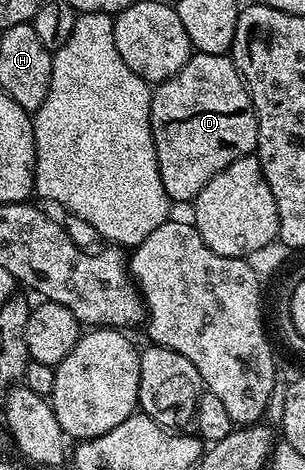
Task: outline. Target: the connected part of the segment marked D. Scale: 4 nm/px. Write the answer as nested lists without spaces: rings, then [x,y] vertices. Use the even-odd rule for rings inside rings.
[[[196,52],[188,59],[186,66],[170,79],[155,85],[150,102],[150,126],[154,138],[154,150],[158,154],[158,174],[162,174],[162,186],[166,186],[169,200],[195,201],[196,195],[230,162],[255,153],[258,142],[258,122],[252,105],[252,95],[244,84],[244,77],[231,55]]]

